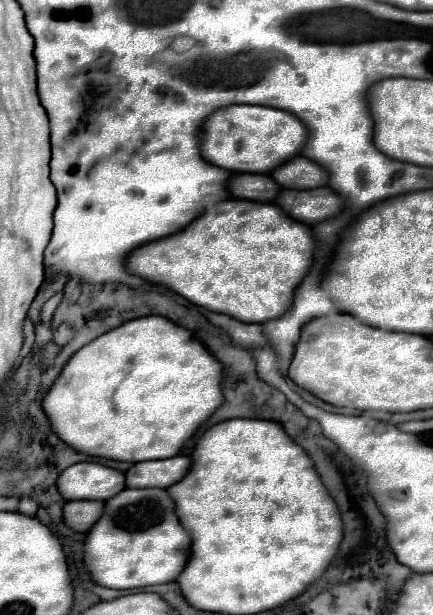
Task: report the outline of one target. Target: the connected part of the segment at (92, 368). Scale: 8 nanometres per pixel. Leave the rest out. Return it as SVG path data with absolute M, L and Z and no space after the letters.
M153 315L127 321L79 349L45 393L43 411L57 437L75 451L137 463L179 455L183 443L221 403L221 363L191 331Z

